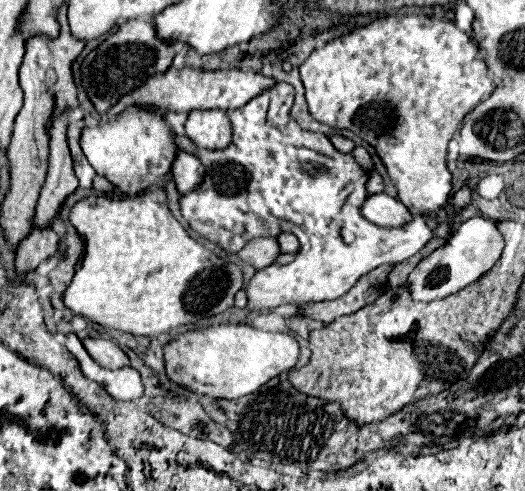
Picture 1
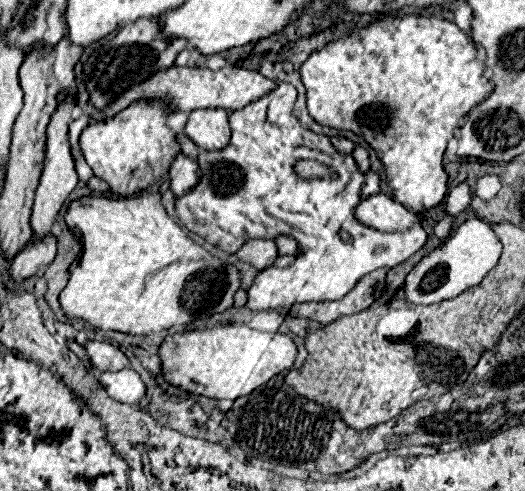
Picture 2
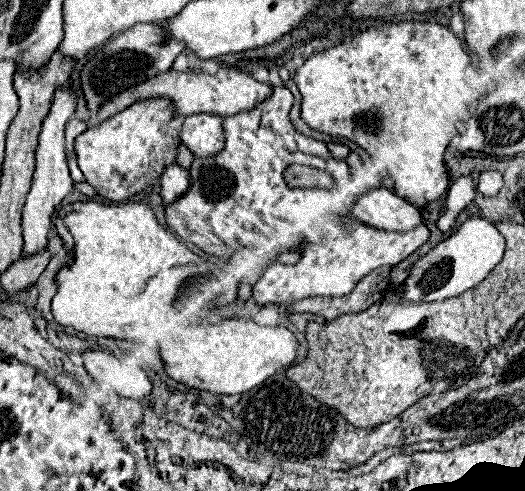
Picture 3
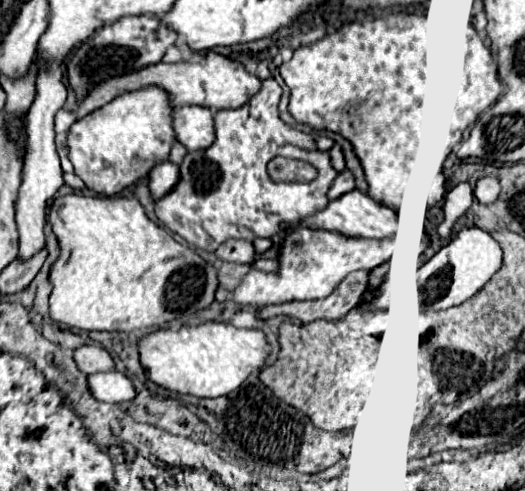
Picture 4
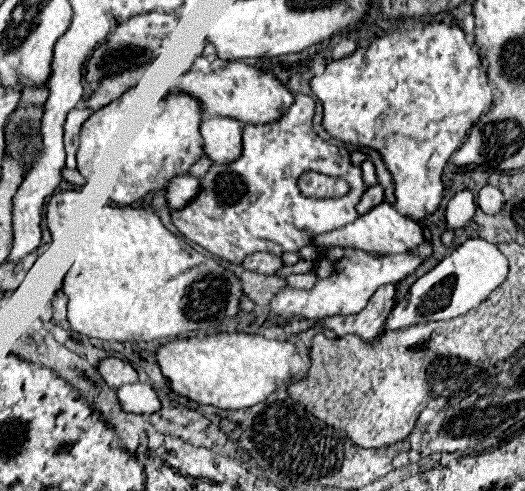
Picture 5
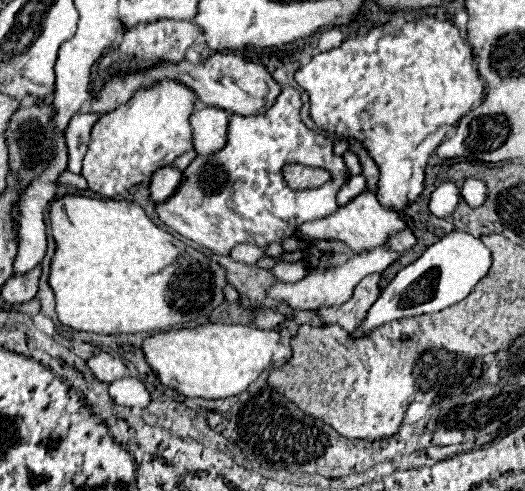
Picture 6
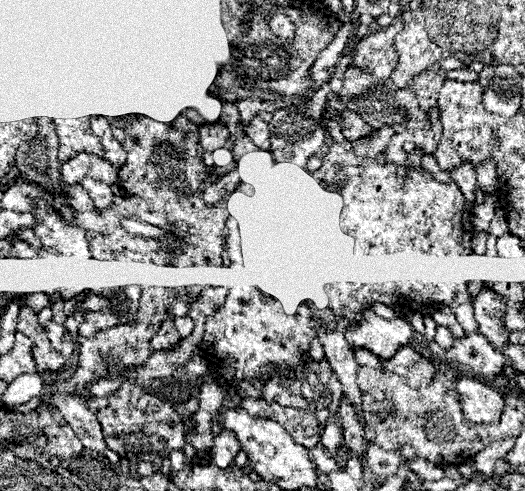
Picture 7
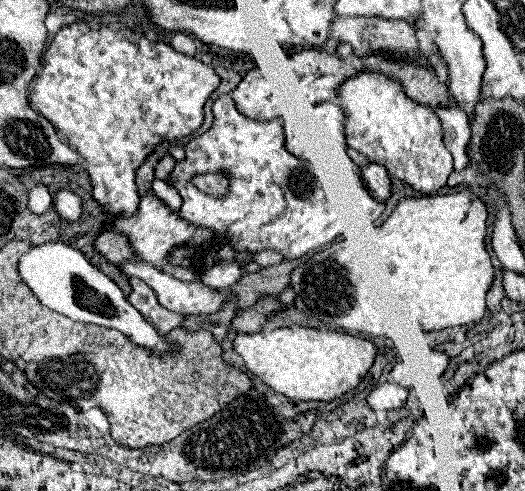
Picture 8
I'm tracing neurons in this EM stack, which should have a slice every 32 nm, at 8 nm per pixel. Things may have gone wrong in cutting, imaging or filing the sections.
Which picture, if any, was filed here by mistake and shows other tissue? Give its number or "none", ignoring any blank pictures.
7

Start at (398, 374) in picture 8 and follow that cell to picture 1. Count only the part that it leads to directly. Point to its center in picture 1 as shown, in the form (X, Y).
(112, 358)

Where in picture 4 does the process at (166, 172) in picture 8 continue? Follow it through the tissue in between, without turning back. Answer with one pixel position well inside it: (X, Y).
(337, 157)

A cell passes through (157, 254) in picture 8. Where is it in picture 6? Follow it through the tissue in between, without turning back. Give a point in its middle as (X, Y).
(364, 224)

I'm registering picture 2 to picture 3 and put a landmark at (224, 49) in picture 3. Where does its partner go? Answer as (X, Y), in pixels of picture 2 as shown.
(229, 44)

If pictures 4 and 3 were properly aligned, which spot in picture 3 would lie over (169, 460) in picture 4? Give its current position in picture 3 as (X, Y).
(184, 456)

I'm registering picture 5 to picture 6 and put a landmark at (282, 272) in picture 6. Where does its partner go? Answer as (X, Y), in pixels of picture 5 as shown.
(295, 282)

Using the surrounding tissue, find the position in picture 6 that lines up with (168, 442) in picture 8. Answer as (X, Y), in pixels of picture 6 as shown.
(343, 437)

